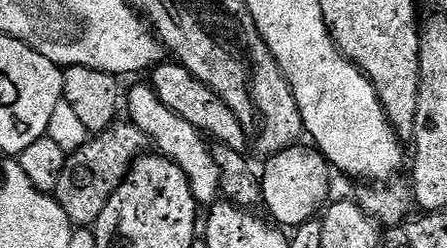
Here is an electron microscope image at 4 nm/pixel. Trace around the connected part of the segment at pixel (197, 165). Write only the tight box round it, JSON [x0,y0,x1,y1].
[124,84,222,207]

